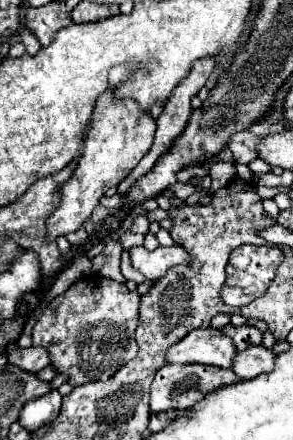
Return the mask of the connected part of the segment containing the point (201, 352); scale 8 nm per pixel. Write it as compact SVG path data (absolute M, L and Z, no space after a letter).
M205 328L189 332L181 342L167 350L167 364L213 364L221 368L231 368L237 354L231 338L223 336L219 330Z

